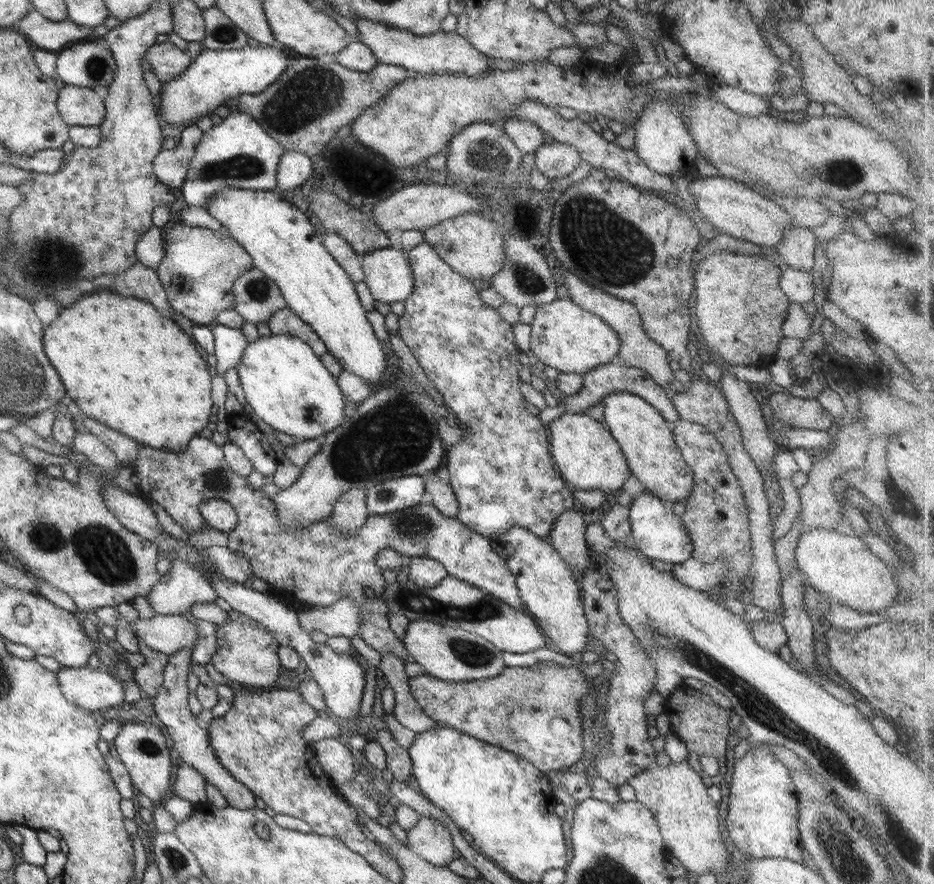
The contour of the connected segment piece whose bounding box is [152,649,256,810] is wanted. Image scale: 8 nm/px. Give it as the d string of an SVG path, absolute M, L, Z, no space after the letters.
M180 649L180 651L170 655L168 664L164 669L163 683L160 692L152 699L156 716L166 728L166 736L172 740L172 751L178 754L183 764L188 764L196 768L207 782L213 784L228 800L231 807L244 810L256 807L256 798L252 791L232 777L224 765L216 759L216 753L210 745L210 737L206 729L200 728L200 723L196 719L196 712L189 705L190 694L192 693L186 685L188 671L190 669L190 658L192 649Z

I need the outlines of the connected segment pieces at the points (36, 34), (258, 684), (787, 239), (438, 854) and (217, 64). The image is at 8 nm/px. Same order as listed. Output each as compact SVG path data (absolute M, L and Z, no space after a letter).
M33 8L14 28L26 36L34 48L53 53L95 38L91 28L77 26L70 19L51 22Z
M234 621L234 623L228 623L228 625L220 625L217 628L217 640L218 649L214 653L212 664L216 667L216 670L220 672L224 679L228 678L230 683L237 682L244 688L250 688L255 690L265 690L271 688L274 685L278 676L280 675L280 657L278 657L278 639L274 639L270 633L258 629L258 627L252 627L250 623L244 623L244 621Z
M792 226L775 248L786 267L811 273L814 270L816 244L812 231Z
M420 816L416 826L407 831L406 846L422 860L439 867L446 867L458 855L448 826L430 816Z
M277 44L264 48L246 45L240 50L202 49L195 62L179 78L162 85L160 103L157 106L159 120L162 125L184 125L186 128L206 116L206 112L214 112L216 107L225 104L229 98L241 94L260 94L276 82L290 63L288 54Z

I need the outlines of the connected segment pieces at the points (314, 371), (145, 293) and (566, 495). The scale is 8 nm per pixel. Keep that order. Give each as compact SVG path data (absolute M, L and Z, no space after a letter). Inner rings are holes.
M288 334L260 336L256 341L248 343L236 367L248 404L255 410L256 416L274 431L280 431L294 439L308 440L320 434L327 436L345 422L343 412L347 401L337 379L328 372L324 363L314 354L312 347L302 339Z
M136 261L124 272L124 282L134 292L136 298L154 304L158 310L164 310L168 318L172 318L172 307L168 303L166 291L154 269L149 269Z
M426 241L414 246L408 255L407 259L410 262L410 266L414 274L414 290L412 294L409 294L408 298L404 301L405 311L402 316L399 317L399 324L397 333L400 338L406 343L408 348L412 351L420 366L423 368L426 376L434 383L437 391L442 394L443 402L446 406L449 406L451 419L453 423L460 423L460 425L467 430L467 436L461 441L460 446L450 448L447 452L448 457L446 460L448 472L450 474L450 486L453 489L454 495L459 503L457 520L462 522L468 528L475 530L478 534L484 535L487 538L495 538L496 534L504 534L508 532L510 528L514 526L520 526L520 528L526 528L528 532L540 536L540 538L549 538L550 530L552 530L552 522L566 510L574 507L574 500L572 491L568 486L568 483L558 474L555 464L552 463L551 453L548 450L549 436L548 427L543 426L539 416L534 417L529 414L526 409L526 398L522 396L522 390L520 390L520 376L518 375L519 368L522 367L519 356L521 350L515 340L513 333L513 324L508 323L506 320L498 314L498 310L494 307L486 305L476 287L472 284L472 280L464 278L462 275L456 273L452 267L448 266L448 263L444 262L444 259L440 258L440 255L434 251L434 248Z

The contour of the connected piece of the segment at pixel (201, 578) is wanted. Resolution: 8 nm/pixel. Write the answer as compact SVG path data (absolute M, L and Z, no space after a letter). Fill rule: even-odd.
M173 560L172 568L160 577L147 599L158 615L182 615L192 605L216 600L210 579L184 560Z

